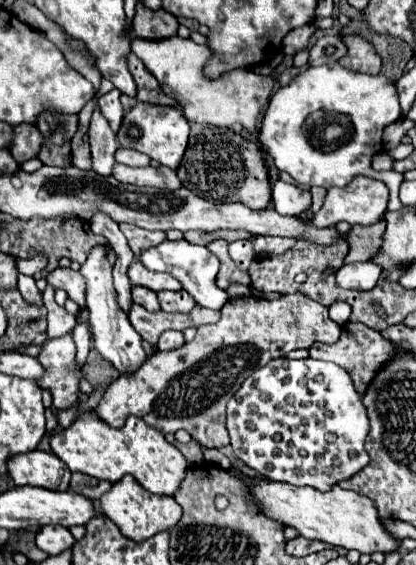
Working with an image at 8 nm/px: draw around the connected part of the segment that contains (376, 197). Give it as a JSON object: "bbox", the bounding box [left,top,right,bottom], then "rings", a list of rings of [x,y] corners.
{"bbox":[307,175,389,227],"rings":[[[359,175],[343,189],[331,187],[327,191],[323,207],[311,219],[307,219],[307,223],[315,225],[315,227],[331,227],[331,225],[335,225],[339,221],[347,221],[351,225],[355,225],[355,223],[357,225],[373,225],[387,211],[387,201],[389,201],[389,189],[387,189],[387,185],[383,181]]]}

